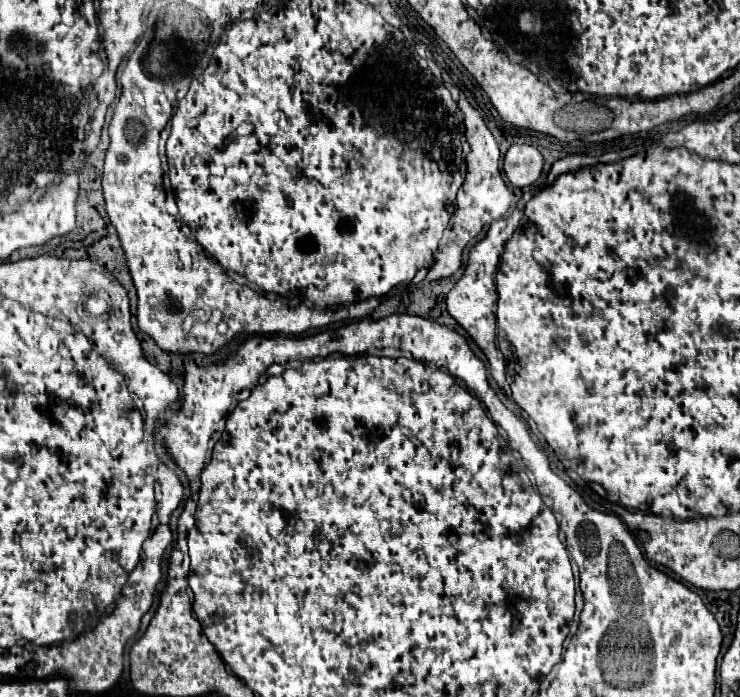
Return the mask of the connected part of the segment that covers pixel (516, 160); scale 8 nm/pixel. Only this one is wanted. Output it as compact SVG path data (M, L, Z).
M512 145L504 157L504 173L514 187L532 185L544 167L542 153L532 145Z

